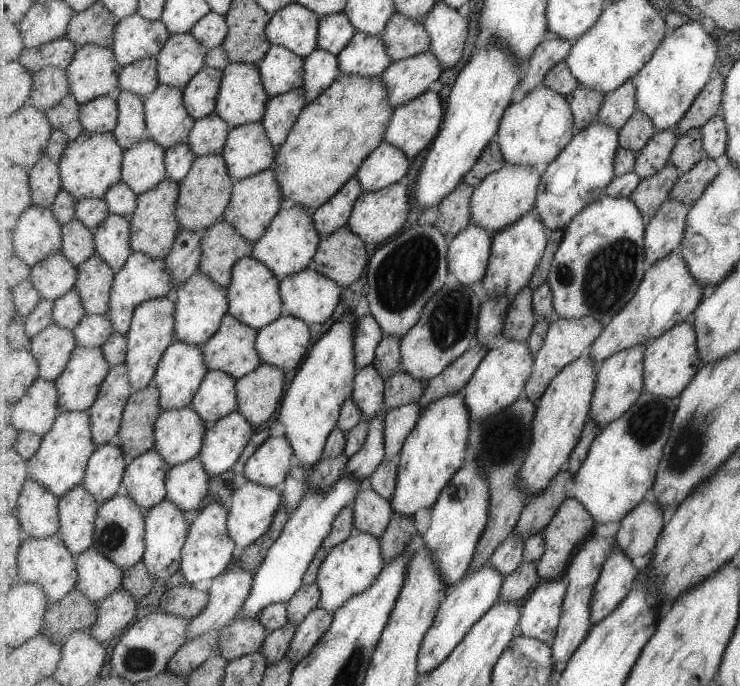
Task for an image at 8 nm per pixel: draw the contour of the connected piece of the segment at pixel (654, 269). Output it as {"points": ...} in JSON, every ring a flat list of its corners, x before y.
{"points":[[671,253,646,271,635,296,605,326,601,336,593,342,593,346,590,346,588,357,594,359,597,364,602,364,621,351,649,345,674,326,685,322,689,314,694,314,701,304,701,298,703,298,703,287,699,286,686,260]]}

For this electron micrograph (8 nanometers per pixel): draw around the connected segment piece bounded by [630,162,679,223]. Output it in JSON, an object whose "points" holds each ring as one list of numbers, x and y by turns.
{"points":[[671,162,655,176,643,179,630,199,635,202,648,223,671,198,670,192,679,178,679,170]]}

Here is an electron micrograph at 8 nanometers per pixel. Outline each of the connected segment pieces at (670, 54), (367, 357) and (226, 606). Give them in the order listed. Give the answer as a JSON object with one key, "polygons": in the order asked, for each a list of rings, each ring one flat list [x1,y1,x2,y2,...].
{"polygons":[[[700,21,677,27,671,36,663,39,653,58,633,78,638,110,648,114,659,131,673,129,713,78,720,62,719,44,713,34,707,34]],[[367,313,359,316,356,330,356,363,358,370,364,369,375,362,377,349,386,337,377,319]],[[234,566,214,578,208,591,210,601,201,613,191,619,188,626,188,640,232,625,239,613,244,612,253,583,254,577,250,572,237,570]]]}

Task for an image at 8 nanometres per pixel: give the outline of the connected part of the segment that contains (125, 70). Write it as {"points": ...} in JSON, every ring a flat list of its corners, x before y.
{"points":[[156,57,146,58,124,66,120,72,120,89,130,90,143,98,153,94,161,84]]}

